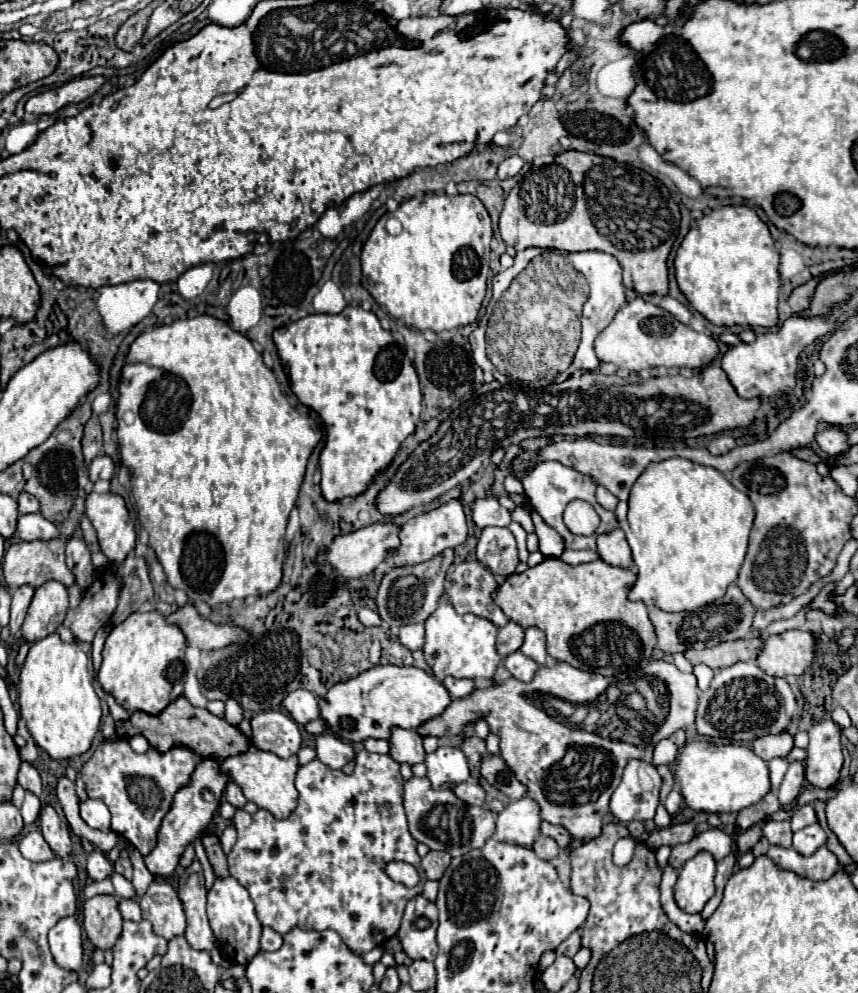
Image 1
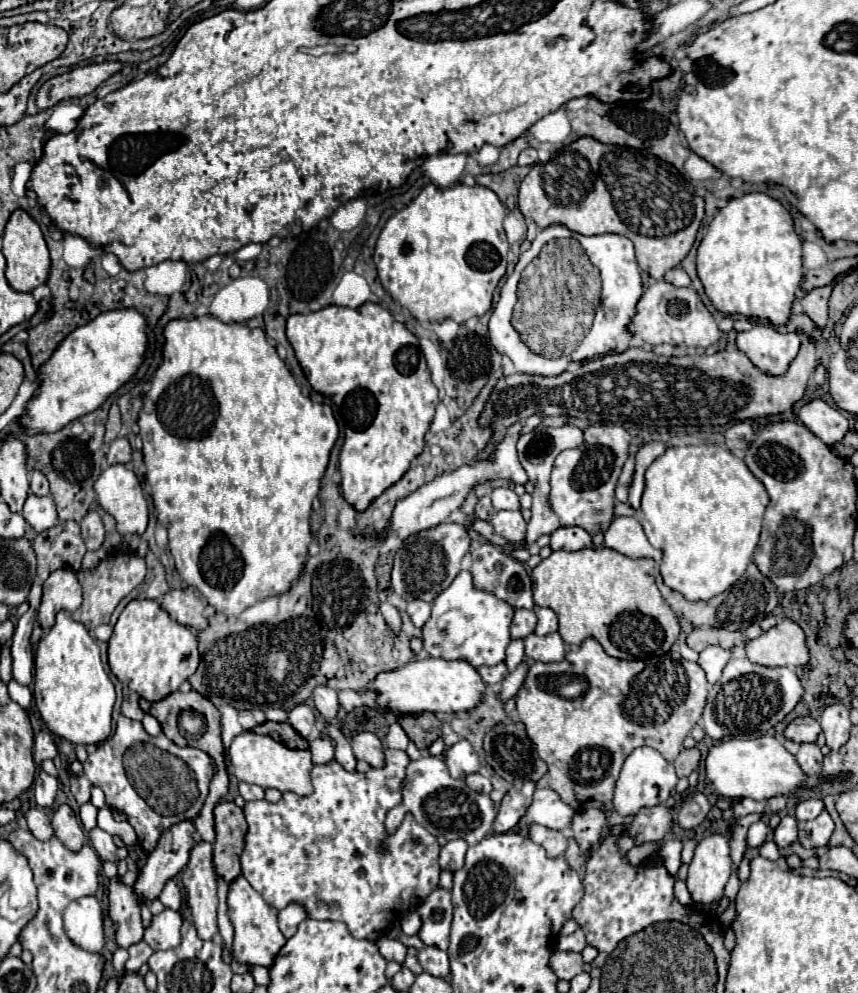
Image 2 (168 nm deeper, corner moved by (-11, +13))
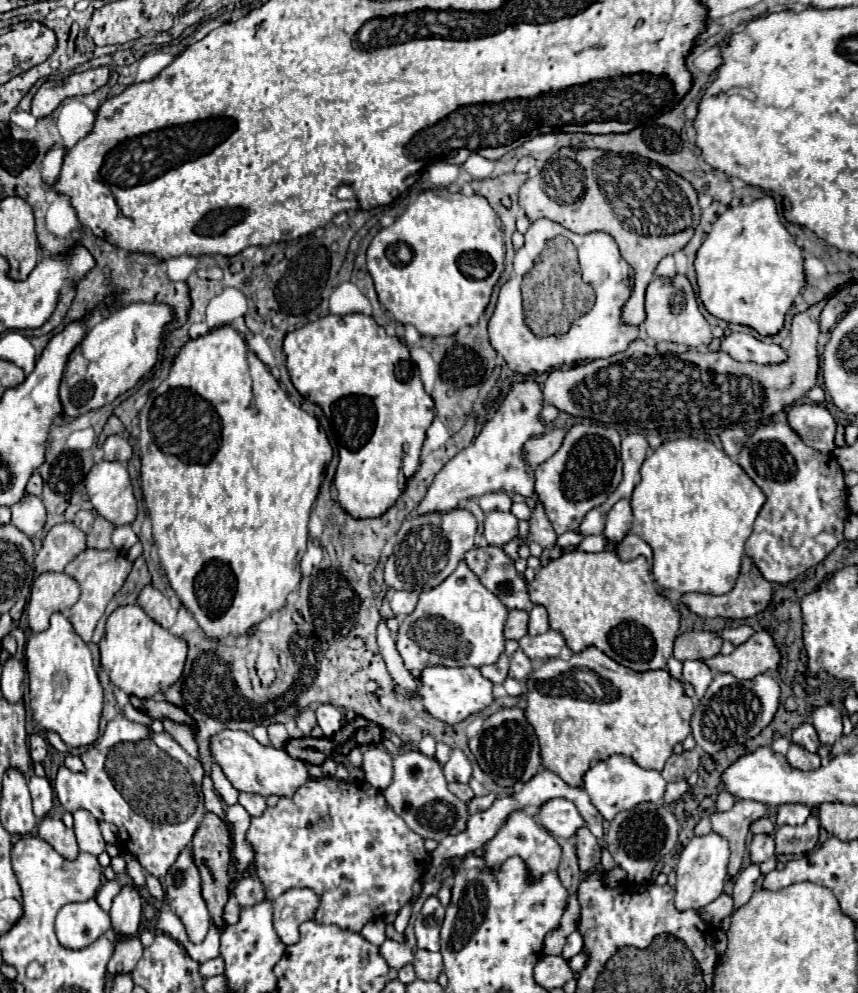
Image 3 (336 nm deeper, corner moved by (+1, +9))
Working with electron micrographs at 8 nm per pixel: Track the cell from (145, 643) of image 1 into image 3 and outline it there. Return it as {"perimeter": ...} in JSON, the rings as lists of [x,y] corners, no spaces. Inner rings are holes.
{"perimeter":[[[138,604],[120,606],[108,616],[106,634],[100,640],[100,664],[112,684],[128,696],[152,698],[158,692],[166,692],[182,676],[184,662],[186,642],[152,622]]]}

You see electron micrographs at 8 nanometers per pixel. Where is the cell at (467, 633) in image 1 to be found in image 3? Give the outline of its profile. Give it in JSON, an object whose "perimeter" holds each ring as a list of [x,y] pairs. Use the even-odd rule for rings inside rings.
{"perimeter":[[[460,562],[456,574],[452,574],[448,582],[420,594],[416,610],[400,624],[396,648],[412,676],[418,676],[424,666],[480,668],[496,662],[504,652],[502,630],[506,614],[506,606],[480,584],[480,580],[468,570],[466,562]]]}

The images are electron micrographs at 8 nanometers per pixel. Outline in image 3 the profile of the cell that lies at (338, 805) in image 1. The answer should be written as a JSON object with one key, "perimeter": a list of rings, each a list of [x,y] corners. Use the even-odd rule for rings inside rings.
{"perimeter":[[[326,776],[318,778],[318,780],[308,778],[308,782],[304,786],[300,786],[292,798],[280,798],[276,806],[268,806],[264,810],[264,814],[254,816],[252,822],[250,822],[250,828],[246,832],[246,842],[254,850],[254,860],[250,862],[250,866],[254,868],[254,876],[264,886],[264,894],[266,894],[268,900],[276,900],[282,892],[286,892],[290,888],[310,888],[320,896],[320,906],[318,906],[318,910],[314,914],[314,922],[318,922],[318,924],[336,924],[338,928],[352,930],[352,932],[360,932],[366,922],[370,922],[372,918],[378,918],[378,910],[382,906],[384,906],[384,916],[386,916],[386,914],[398,912],[404,904],[408,904],[410,898],[412,898],[414,882],[418,882],[422,878],[422,874],[426,872],[426,868],[430,866],[430,856],[428,856],[428,852],[424,848],[424,838],[420,838],[416,832],[408,830],[408,826],[404,826],[404,820],[400,816],[396,816],[392,808],[386,808],[386,800],[384,800],[384,796],[382,796],[382,792],[378,788],[374,788],[374,794],[372,794],[372,788],[368,784],[362,784],[362,786],[352,786],[352,790],[348,794],[344,794],[342,790],[332,786],[332,780],[326,778]]]}

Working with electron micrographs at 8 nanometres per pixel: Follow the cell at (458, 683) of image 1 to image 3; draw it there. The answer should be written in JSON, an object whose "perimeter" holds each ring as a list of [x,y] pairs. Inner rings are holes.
{"perimeter":[[[502,654],[496,664],[482,666],[480,672],[482,672],[482,676],[488,678],[492,684],[502,684],[502,682],[506,680],[506,676],[508,676],[508,656]]]}

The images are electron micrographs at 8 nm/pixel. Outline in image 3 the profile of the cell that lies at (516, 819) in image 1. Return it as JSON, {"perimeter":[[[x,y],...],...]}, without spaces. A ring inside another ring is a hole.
{"perimeter":[[[552,798],[544,802],[538,810],[538,822],[560,838],[570,838],[580,826],[584,826],[584,820],[578,814],[576,806],[564,798]]]}

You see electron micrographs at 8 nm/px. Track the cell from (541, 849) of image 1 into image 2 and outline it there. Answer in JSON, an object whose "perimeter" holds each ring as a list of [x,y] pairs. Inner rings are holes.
{"perimeter":[[[528,826],[528,838],[540,844],[548,858],[558,858],[568,848],[568,834],[562,830],[548,830],[546,826]]]}

